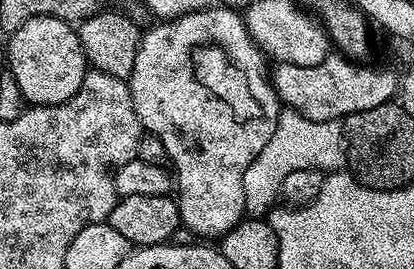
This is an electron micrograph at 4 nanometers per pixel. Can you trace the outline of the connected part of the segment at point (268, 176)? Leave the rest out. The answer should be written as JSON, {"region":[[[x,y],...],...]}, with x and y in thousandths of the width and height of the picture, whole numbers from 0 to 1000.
{"region":[[[681,409],[650,524],[604,606],[585,665],[594,803],[599,810],[638,803],[667,758],[676,729],[679,680],[698,658],[698,647],[729,628],[795,643],[804,632],[821,632],[833,610],[836,517],[829,513],[826,468],[814,450],[756,450],[715,413]]]}

